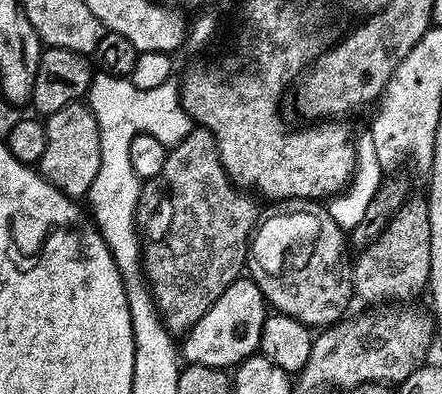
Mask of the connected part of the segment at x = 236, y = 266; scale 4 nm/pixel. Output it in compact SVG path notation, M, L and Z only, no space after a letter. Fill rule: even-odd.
M195 129L179 147L168 154L161 183L171 194L171 204L167 207L167 221L159 235L159 243L145 251L145 270L151 278L149 290L158 307L162 321L172 336L183 337L195 328L217 305L217 301L244 274L243 266L249 263L249 248L253 232L257 227L255 207L245 199L231 178L219 156L219 142L212 131Z

